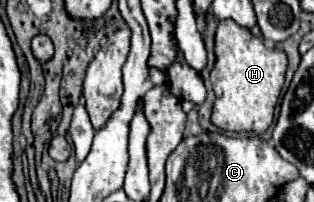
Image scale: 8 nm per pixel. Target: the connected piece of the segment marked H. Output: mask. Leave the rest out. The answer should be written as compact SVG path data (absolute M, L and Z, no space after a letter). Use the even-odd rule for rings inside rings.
M223 20L215 34L215 66L211 70L215 104L211 112L211 124L225 132L263 134L273 122L285 72L285 52L277 48L265 48L263 40L251 36L247 28L237 26L233 20Z

